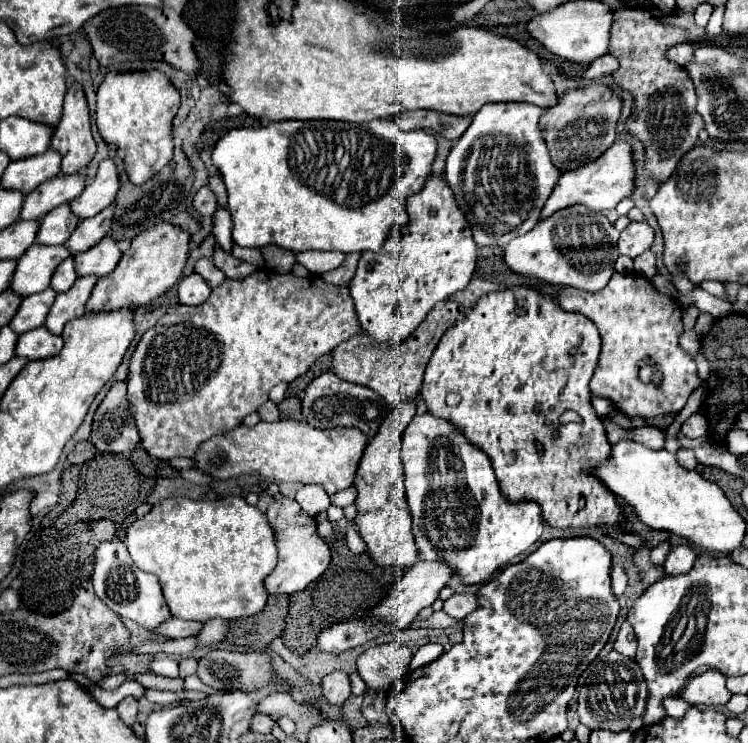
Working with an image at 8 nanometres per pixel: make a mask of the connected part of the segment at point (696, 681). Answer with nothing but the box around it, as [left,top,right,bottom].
[679,670,731,707]

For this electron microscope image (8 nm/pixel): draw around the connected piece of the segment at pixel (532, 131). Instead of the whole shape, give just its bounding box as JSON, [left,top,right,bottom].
[445,104,563,246]

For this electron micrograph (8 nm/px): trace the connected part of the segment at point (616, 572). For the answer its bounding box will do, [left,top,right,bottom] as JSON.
[611,564,627,596]

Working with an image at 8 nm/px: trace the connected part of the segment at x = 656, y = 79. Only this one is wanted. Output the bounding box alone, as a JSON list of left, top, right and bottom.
[611,6,705,182]

